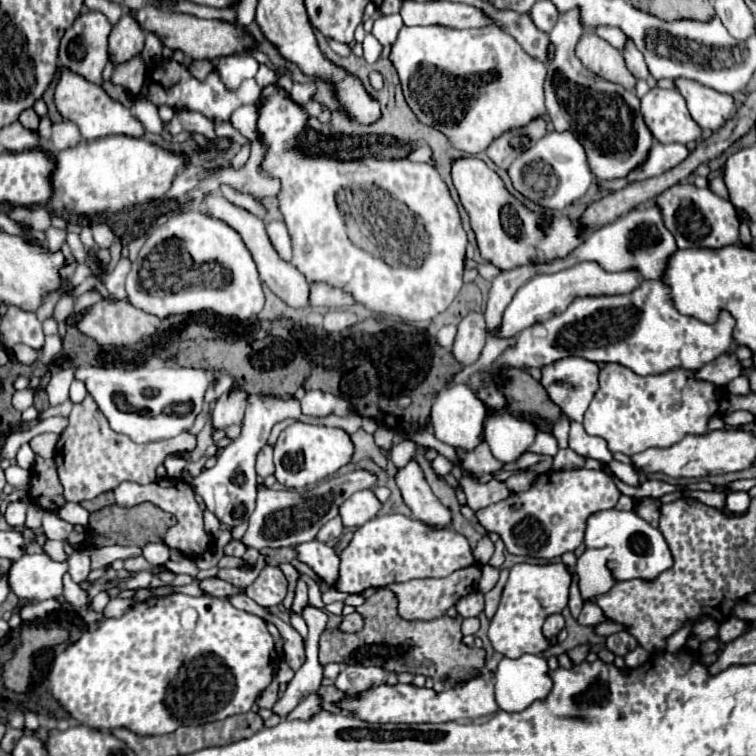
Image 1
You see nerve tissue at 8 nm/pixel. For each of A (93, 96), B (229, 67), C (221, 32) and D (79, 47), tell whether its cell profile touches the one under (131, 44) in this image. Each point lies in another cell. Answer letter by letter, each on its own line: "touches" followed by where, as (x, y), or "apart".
A: apart
B: apart
C: touches (138, 22)
D: touches (107, 43)

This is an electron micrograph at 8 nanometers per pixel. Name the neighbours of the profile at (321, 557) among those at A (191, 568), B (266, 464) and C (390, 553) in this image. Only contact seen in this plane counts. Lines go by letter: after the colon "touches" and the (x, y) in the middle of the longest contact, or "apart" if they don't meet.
A: apart
B: apart
C: touches (338, 567)

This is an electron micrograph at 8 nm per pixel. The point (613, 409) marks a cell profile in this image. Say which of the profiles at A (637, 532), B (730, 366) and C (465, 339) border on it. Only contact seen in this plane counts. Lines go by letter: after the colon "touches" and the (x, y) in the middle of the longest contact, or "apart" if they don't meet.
A: apart
B: touches (707, 380)
C: apart

